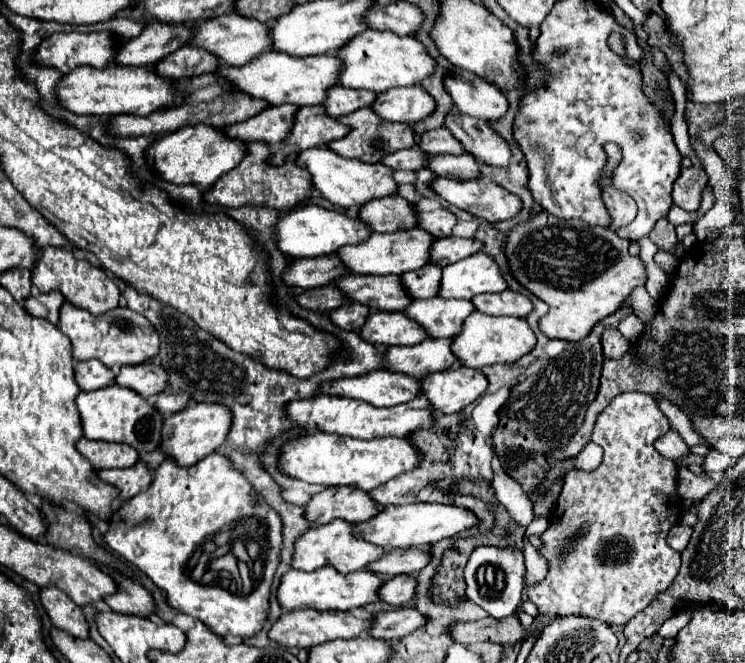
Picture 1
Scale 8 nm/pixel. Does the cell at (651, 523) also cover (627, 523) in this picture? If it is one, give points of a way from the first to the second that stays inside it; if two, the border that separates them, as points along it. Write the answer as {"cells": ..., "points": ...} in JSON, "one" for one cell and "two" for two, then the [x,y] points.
{"cells":"one","points":[[649,518]]}

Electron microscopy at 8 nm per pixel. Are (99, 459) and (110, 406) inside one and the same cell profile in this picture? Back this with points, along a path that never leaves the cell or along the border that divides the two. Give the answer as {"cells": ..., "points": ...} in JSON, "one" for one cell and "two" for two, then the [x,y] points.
{"cells":"two","points":[[83,437],[85,437],[87,440],[105,441],[108,443],[130,444],[133,448],[135,448],[135,450],[139,454]]}

